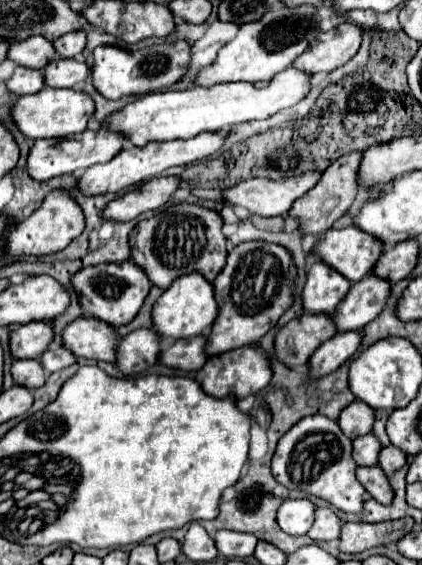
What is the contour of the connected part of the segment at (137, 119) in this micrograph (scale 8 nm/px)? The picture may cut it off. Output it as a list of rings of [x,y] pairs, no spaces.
[[[289,66],[281,74],[275,74],[265,88],[257,88],[251,82],[225,82],[221,86],[209,88],[195,86],[183,92],[153,92],[133,104],[127,104],[105,122],[111,130],[127,134],[135,146],[145,146],[151,140],[163,142],[173,138],[193,138],[201,132],[223,130],[249,120],[263,120],[283,108],[301,102],[311,90],[311,78],[313,74],[301,74],[301,70],[293,70],[293,66]]]

